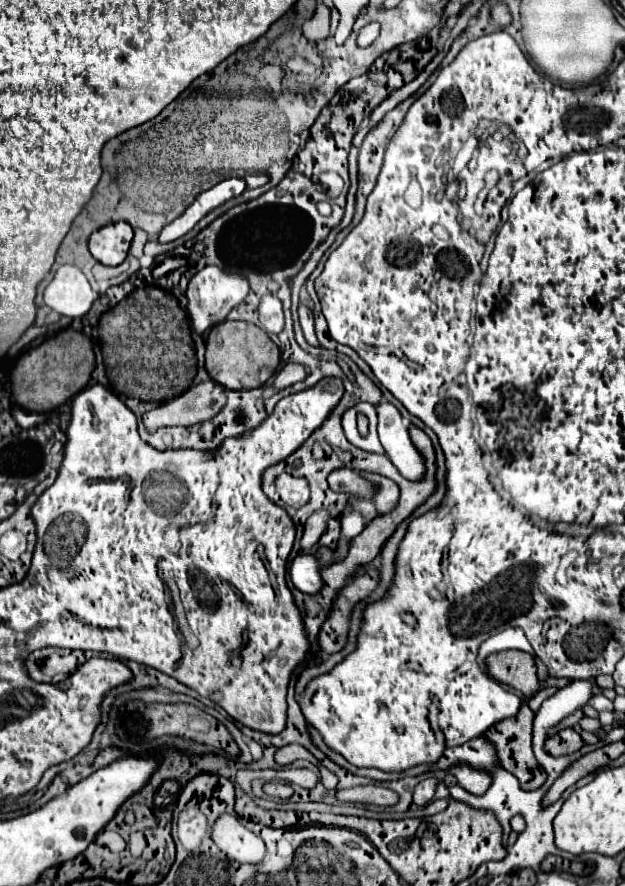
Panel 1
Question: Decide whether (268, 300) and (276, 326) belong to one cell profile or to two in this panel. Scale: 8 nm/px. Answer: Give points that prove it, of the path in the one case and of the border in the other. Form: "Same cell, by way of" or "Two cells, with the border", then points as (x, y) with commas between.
Same cell, by way of (266, 315)

